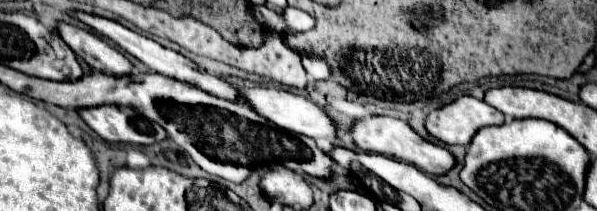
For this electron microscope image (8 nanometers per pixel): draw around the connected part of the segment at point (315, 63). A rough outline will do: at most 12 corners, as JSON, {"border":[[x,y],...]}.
{"border":[[301,56],[307,74],[315,80],[327,80],[331,68],[317,56]]}

